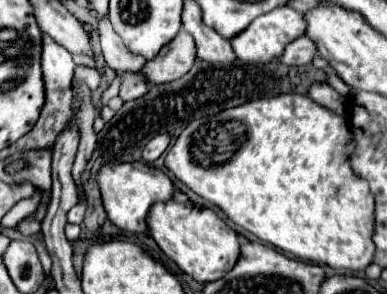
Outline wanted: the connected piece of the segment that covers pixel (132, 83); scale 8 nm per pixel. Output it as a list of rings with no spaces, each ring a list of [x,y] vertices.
[[[115,71],[117,79],[121,79],[121,89],[119,89],[119,97],[123,101],[131,101],[135,97],[143,97],[143,93],[147,93],[149,85],[141,79],[139,73],[133,71]]]

